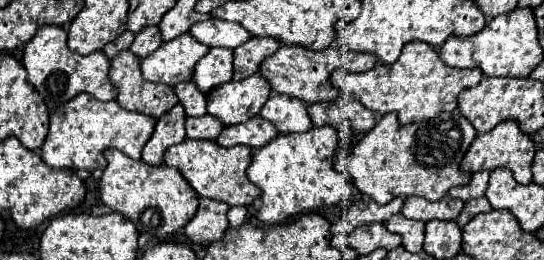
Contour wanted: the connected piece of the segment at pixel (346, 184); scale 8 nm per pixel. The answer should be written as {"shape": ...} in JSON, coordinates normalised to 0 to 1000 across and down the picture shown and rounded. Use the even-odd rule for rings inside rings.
{"shape":[[[614,485],[570,492],[555,515],[511,515],[500,546],[482,562],[456,638],[456,685],[482,731],[482,800],[474,838],[485,862],[507,862],[533,831],[577,815],[592,792],[614,792],[640,769],[647,746],[647,692],[614,646],[614,585],[621,562],[621,500]]]}

